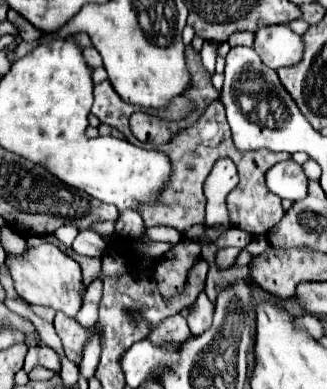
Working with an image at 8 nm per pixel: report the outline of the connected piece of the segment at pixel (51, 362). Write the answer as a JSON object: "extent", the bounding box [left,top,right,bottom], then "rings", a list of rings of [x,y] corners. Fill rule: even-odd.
{"extent":[23,345,61,373],"rings":[[[45,345],[29,347],[29,353],[25,357],[25,367],[23,369],[25,369],[25,373],[31,373],[37,365],[53,369],[53,371],[59,371],[59,367],[61,367],[57,353],[51,347],[45,347]]]}

